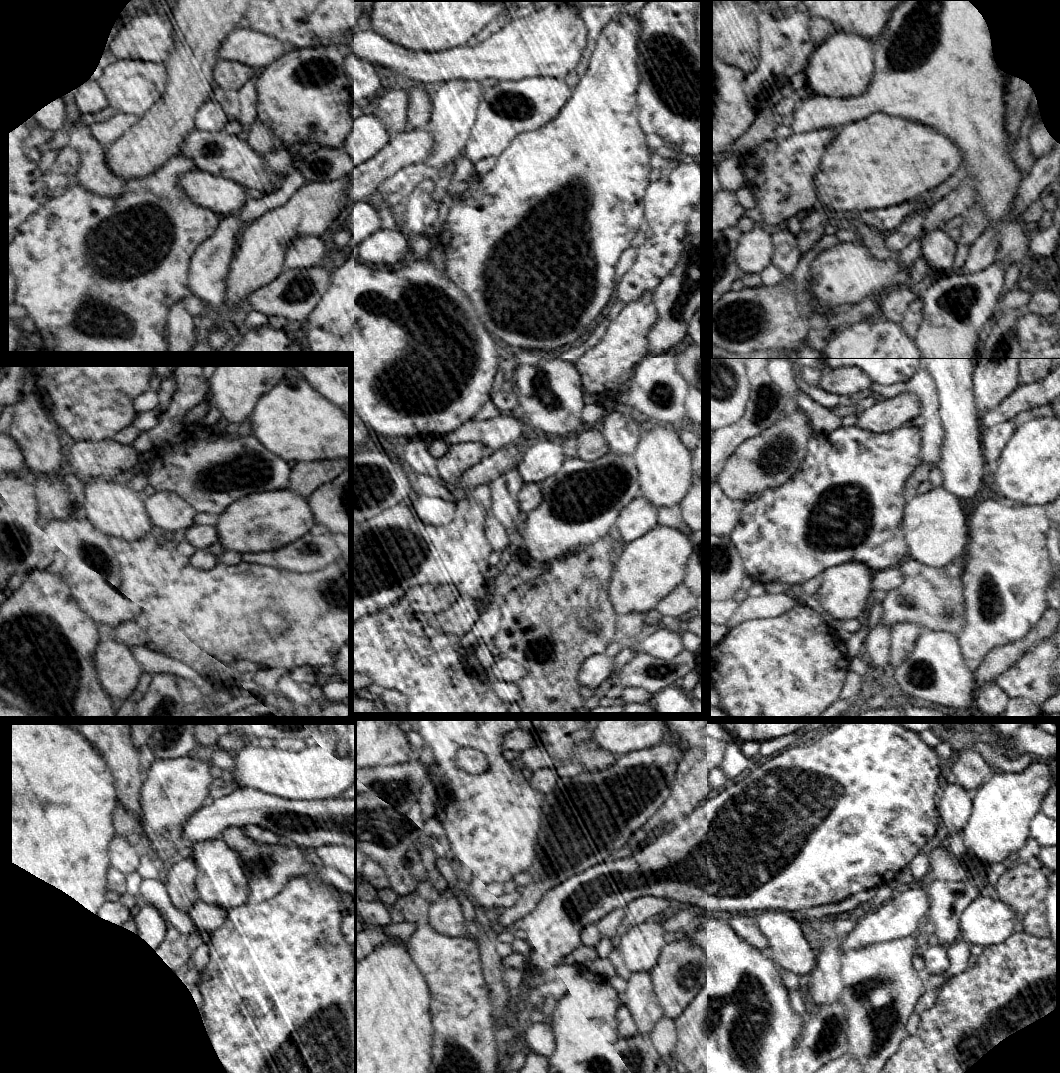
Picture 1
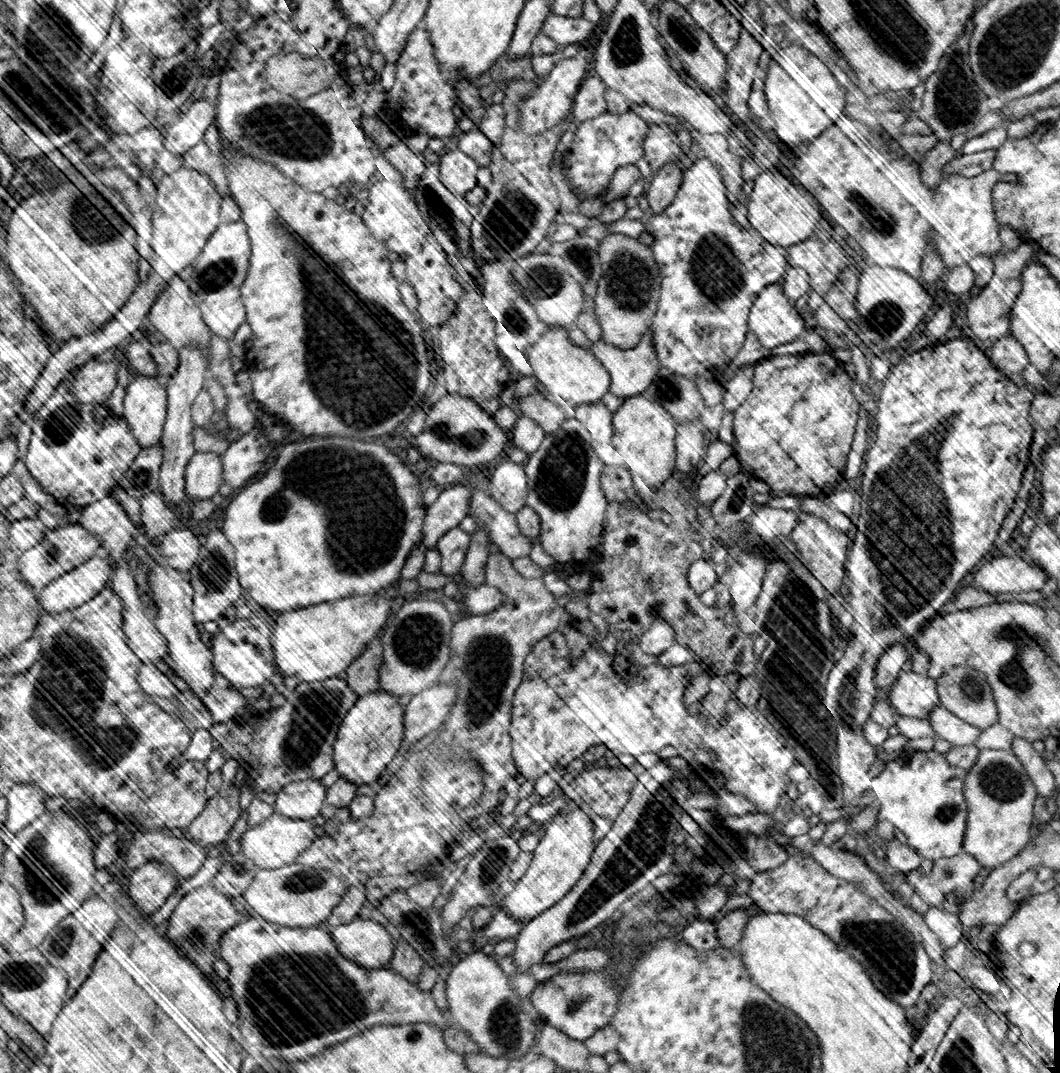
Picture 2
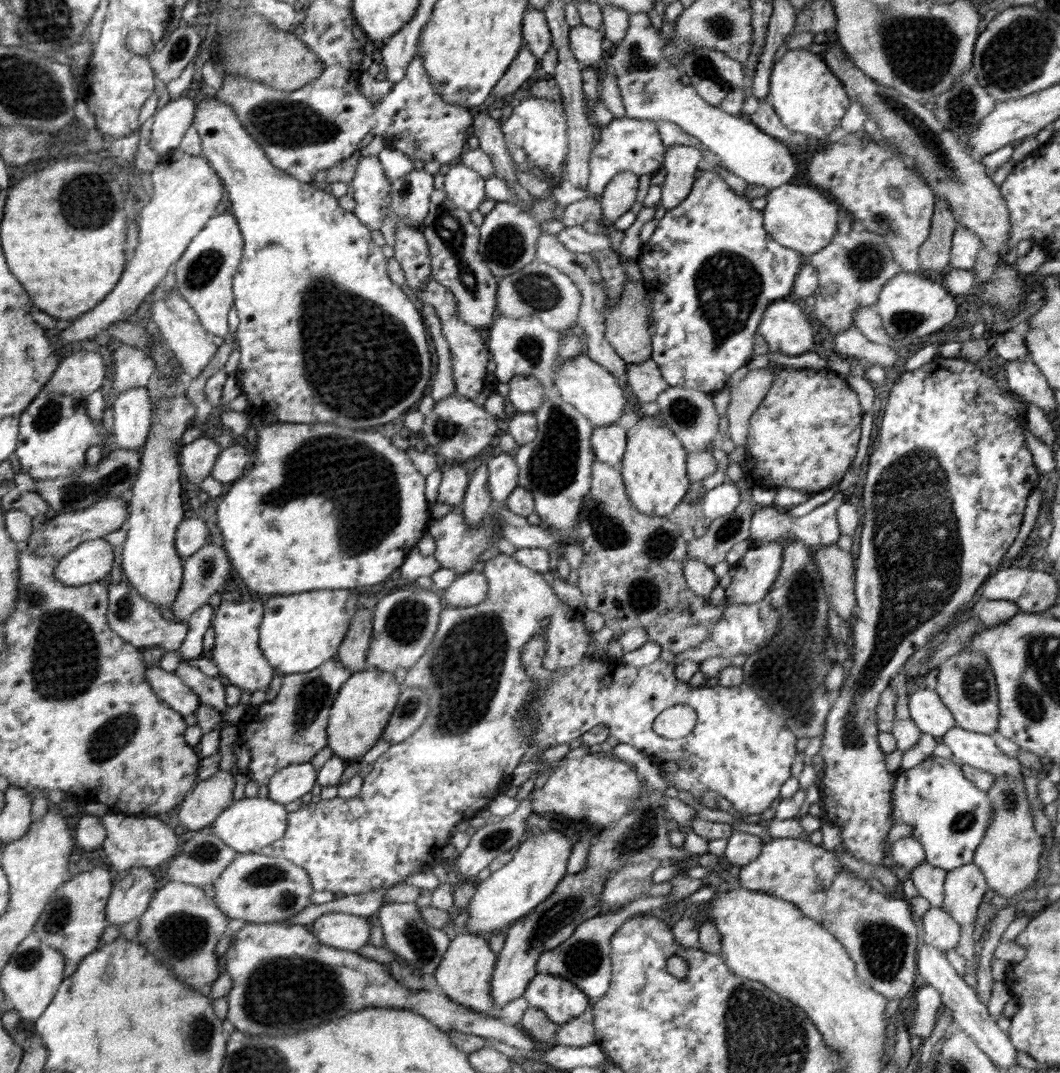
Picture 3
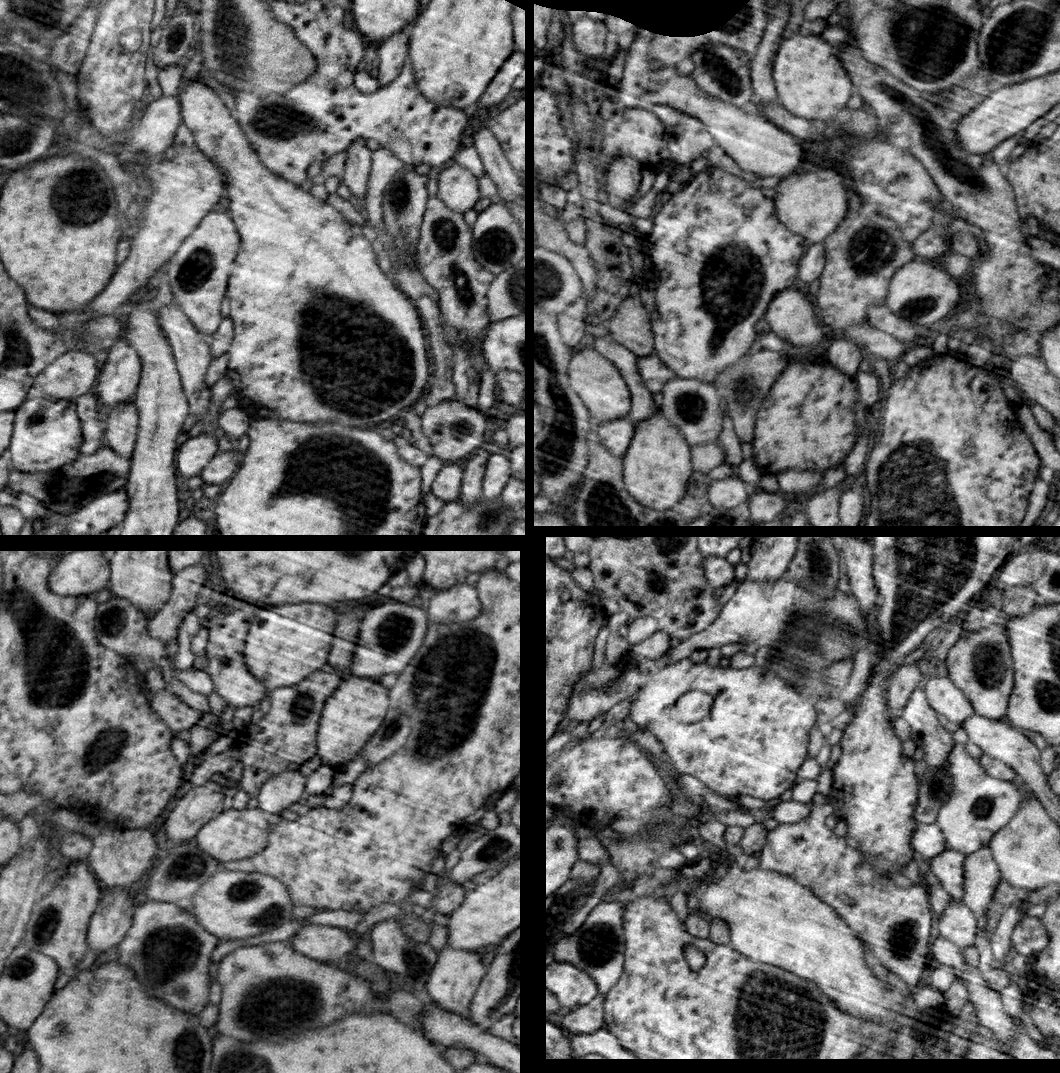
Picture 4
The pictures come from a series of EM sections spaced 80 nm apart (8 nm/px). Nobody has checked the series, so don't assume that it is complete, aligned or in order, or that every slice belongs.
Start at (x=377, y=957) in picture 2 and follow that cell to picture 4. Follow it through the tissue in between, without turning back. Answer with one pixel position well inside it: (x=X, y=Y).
(x=321, y=943)

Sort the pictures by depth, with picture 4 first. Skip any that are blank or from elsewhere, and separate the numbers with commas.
4, 3, 1, 2

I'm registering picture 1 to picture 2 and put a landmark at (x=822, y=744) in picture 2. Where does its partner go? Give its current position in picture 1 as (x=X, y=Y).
(x=552, y=877)

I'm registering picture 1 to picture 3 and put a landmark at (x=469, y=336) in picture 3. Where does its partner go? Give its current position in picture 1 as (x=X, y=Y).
(x=627, y=352)

